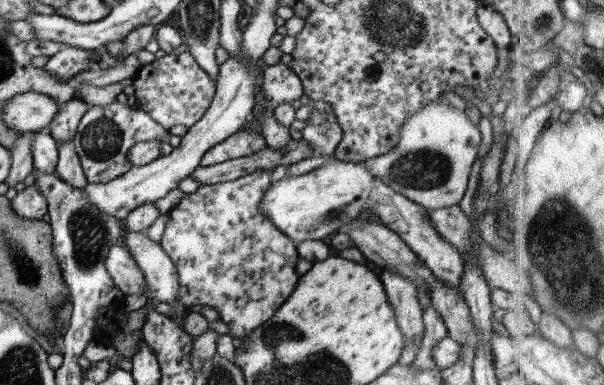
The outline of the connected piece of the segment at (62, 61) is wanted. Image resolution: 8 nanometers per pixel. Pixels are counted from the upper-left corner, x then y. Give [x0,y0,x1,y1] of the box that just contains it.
[44,47,91,79]

